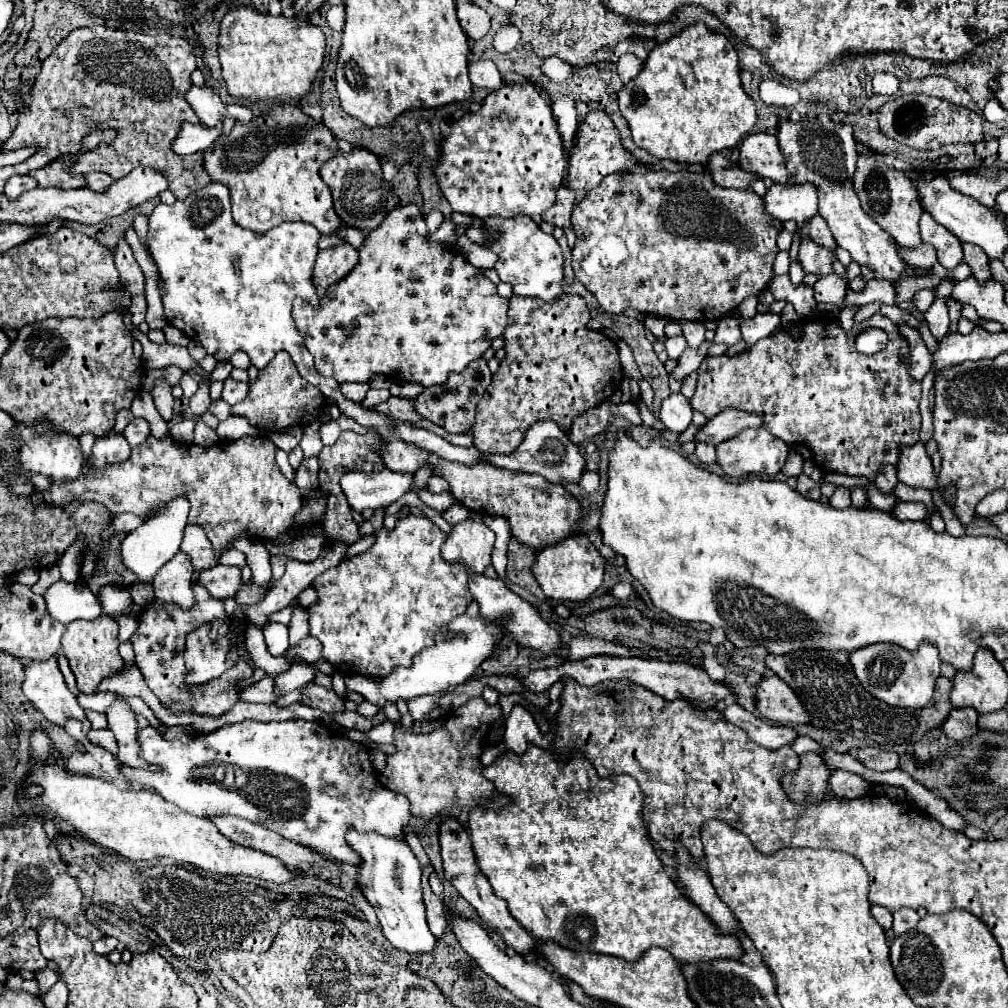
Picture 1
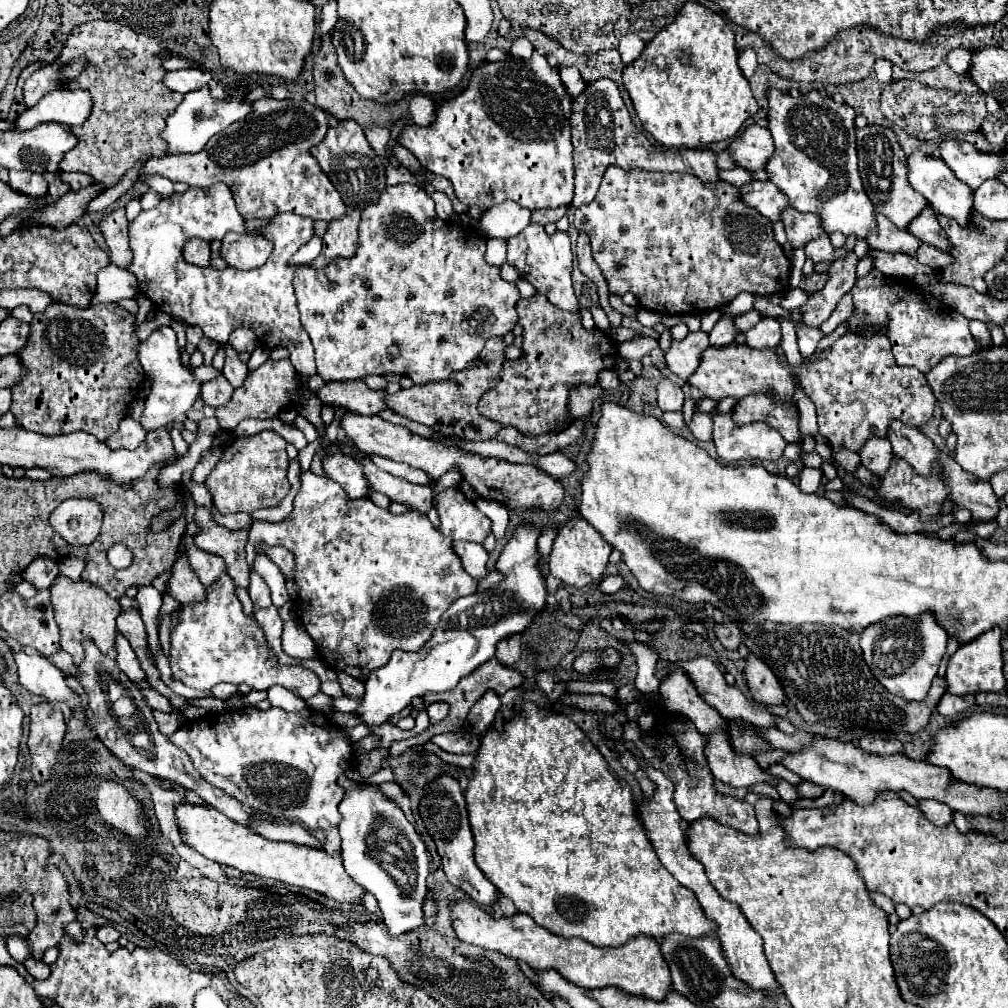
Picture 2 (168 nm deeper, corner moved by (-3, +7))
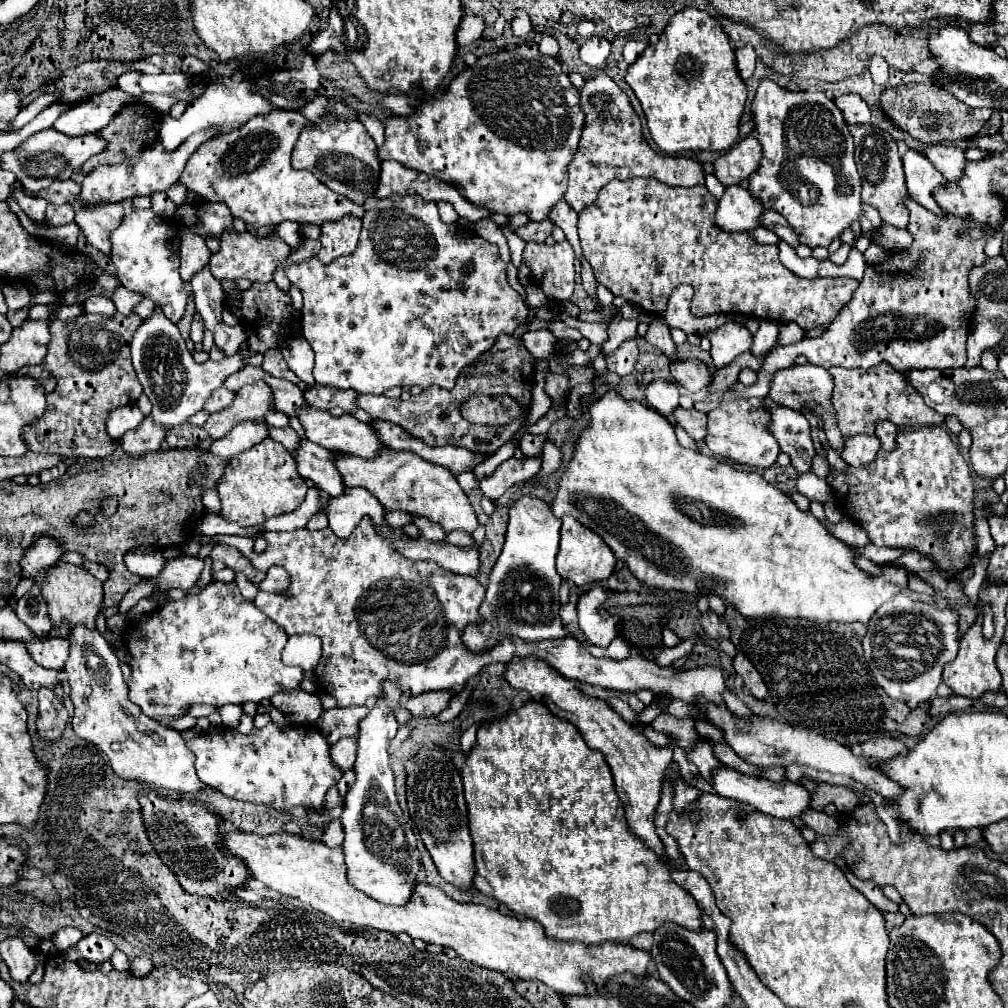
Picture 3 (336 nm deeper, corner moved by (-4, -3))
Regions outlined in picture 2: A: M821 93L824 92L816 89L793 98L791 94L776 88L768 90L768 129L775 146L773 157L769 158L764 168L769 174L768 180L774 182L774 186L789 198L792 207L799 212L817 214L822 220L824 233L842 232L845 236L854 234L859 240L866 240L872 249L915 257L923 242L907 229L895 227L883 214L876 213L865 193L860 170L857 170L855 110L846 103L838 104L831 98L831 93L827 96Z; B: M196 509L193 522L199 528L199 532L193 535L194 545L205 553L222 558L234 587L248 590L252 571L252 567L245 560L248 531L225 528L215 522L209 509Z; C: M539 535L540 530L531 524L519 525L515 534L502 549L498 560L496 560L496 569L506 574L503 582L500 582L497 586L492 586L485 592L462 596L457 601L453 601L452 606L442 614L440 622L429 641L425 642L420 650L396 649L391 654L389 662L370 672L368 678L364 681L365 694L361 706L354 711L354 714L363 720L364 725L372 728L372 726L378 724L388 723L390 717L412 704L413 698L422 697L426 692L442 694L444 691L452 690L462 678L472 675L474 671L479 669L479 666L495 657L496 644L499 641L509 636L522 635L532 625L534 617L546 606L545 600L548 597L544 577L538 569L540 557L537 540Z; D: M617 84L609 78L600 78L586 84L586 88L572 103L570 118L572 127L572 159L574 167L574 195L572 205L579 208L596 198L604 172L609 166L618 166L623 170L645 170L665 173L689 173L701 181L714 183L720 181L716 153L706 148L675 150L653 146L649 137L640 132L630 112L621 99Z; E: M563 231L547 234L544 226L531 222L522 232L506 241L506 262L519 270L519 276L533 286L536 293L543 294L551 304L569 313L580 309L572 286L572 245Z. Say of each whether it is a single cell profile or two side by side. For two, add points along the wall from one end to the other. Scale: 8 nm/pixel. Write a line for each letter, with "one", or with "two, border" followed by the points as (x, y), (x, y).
A: two, border (876, 213), (875, 221), (877, 227), (866, 236), (866, 239)
B: one
C: one
D: one
E: one

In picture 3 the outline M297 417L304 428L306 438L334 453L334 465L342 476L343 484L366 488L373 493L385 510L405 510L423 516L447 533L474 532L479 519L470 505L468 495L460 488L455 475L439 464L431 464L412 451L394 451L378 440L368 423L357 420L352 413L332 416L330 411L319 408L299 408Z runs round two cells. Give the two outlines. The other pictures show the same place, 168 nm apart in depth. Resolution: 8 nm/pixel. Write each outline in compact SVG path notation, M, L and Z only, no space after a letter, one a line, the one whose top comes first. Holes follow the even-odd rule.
M308 407L299 408L297 417L304 428L306 438L323 448L351 454L363 459L374 459L381 454L383 448L387 448L385 443L378 440L374 429L368 423L357 420L352 413L345 413L342 416L332 416L330 411L322 411L319 408Z
M383 448L374 459L363 459L347 453L334 451L334 465L342 476L343 484L350 487L366 488L373 493L385 510L405 510L413 515L423 516L447 533L474 532L479 519L470 505L468 495L460 488L455 475L439 464L431 464L412 451L394 451Z

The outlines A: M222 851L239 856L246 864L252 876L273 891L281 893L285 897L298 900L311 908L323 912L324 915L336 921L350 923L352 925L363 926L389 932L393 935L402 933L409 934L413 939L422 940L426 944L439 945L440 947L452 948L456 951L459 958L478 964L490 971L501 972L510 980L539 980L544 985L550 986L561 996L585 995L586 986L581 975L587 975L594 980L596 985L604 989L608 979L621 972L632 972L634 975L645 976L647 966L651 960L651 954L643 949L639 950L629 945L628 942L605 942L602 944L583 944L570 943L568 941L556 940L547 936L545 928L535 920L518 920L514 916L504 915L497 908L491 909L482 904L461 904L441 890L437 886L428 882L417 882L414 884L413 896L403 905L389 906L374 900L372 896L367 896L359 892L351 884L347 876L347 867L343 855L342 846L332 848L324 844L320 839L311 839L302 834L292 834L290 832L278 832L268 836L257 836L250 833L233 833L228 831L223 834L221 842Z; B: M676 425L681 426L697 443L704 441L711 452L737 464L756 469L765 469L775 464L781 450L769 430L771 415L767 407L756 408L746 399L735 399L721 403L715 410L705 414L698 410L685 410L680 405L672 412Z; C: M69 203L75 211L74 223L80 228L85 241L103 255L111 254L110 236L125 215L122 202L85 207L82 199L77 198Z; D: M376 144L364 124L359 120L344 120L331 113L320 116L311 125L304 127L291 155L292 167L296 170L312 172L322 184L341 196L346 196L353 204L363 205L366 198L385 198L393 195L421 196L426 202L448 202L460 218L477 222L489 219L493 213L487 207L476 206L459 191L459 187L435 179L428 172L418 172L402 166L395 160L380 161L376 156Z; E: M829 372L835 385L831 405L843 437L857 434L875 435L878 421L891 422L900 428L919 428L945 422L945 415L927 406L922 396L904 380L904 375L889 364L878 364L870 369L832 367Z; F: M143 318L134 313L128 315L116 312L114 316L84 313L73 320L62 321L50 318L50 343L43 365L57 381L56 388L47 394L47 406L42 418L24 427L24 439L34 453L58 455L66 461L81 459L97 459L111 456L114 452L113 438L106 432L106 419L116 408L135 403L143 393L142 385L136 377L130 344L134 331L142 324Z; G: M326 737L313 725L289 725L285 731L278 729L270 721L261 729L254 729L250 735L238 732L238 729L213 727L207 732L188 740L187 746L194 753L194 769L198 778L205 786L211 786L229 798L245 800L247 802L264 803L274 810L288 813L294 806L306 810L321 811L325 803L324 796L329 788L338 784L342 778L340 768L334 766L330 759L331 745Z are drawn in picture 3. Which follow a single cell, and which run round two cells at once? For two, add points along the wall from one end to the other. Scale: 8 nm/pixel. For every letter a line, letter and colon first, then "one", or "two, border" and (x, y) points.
A: one
B: two, border (707, 414), (706, 427), (704, 440)
C: one
D: two, border (381, 161), (377, 178), (373, 195)
E: one
F: one
G: one

